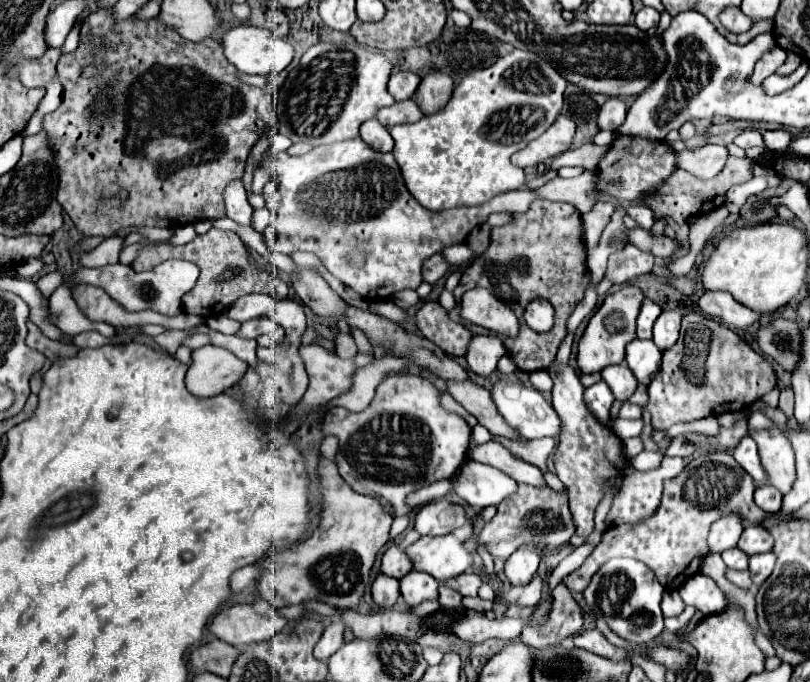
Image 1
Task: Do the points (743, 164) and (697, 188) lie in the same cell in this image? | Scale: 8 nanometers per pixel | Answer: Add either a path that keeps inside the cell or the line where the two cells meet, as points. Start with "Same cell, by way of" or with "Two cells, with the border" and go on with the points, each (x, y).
Same cell, by way of (730, 180)

